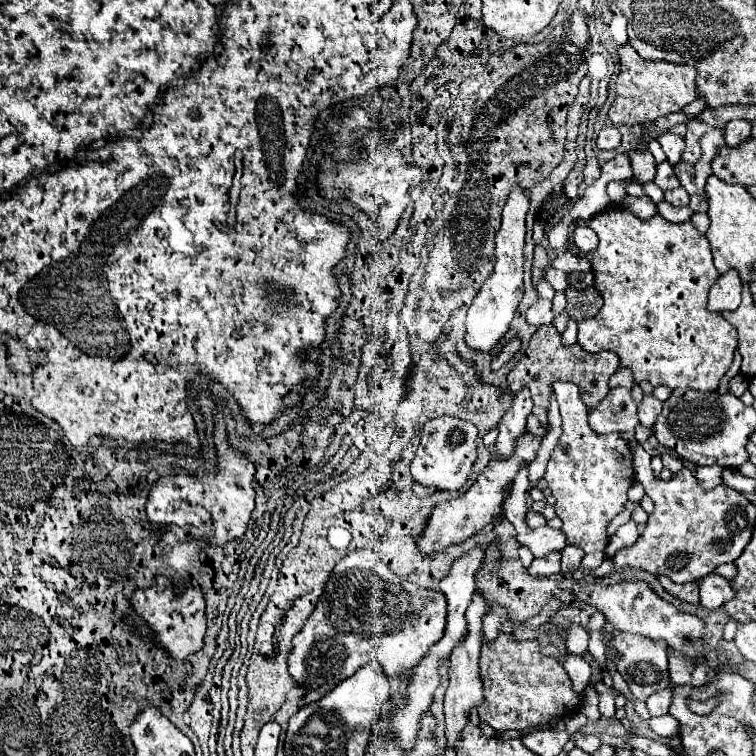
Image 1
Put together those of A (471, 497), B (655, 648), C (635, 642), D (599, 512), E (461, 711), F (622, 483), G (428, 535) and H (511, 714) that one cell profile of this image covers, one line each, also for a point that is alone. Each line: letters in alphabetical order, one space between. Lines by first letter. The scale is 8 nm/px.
A G
B C
D F
E
H

